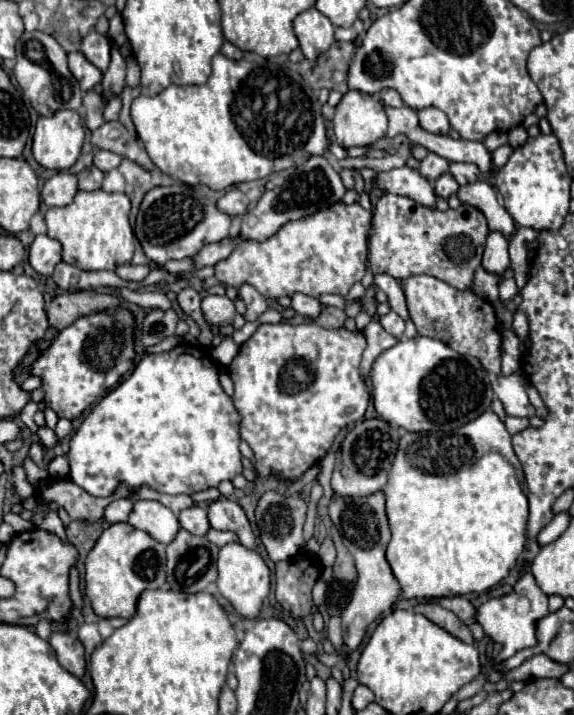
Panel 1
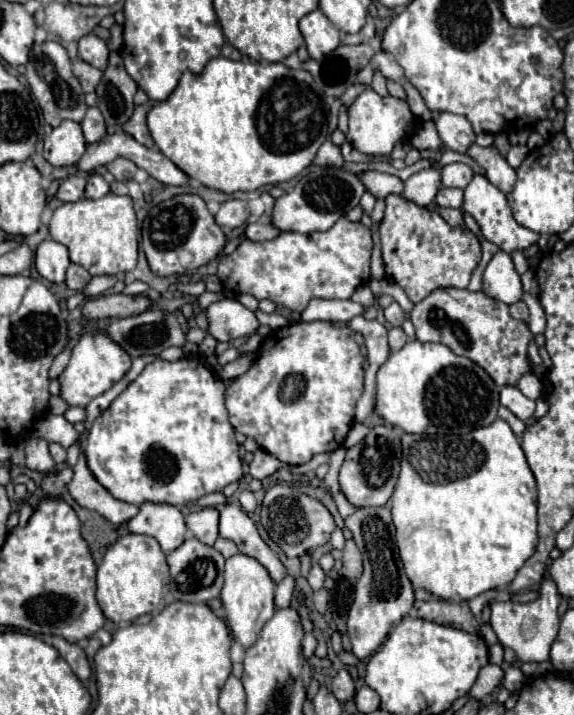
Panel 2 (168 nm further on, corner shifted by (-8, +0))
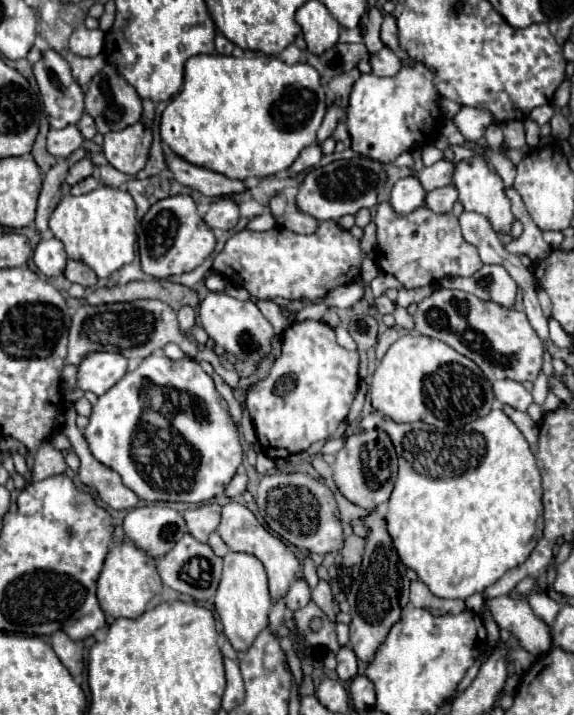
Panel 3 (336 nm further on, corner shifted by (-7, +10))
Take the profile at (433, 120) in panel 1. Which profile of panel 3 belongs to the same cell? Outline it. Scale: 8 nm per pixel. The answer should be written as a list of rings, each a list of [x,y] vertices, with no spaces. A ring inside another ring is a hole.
[[[463,106],[461,112],[453,118],[453,122],[457,124],[457,128],[465,136],[465,140],[475,140],[477,142],[479,138],[483,138],[487,126],[493,124],[495,118],[493,118],[493,114],[489,110]]]

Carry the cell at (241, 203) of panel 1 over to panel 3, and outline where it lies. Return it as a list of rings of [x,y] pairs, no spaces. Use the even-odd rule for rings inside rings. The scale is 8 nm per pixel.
[[[219,198],[217,202],[211,204],[203,220],[211,230],[231,230],[237,226],[239,208],[231,198]]]

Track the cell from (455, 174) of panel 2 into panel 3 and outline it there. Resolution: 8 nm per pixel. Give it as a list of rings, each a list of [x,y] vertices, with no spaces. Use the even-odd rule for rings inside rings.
[[[439,160],[437,164],[423,168],[421,172],[417,172],[417,178],[423,186],[425,192],[431,192],[435,188],[443,188],[447,184],[451,184],[451,176],[453,176],[455,166],[449,160]]]

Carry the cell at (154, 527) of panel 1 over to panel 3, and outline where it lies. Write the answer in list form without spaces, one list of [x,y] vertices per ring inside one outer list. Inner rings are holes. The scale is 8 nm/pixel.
[[[169,506],[131,508],[123,520],[125,536],[159,560],[187,532],[183,516]]]

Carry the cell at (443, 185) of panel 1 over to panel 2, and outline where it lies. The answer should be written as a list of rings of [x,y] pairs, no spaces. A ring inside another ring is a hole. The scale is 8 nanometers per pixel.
[[[440,188],[434,198],[434,204],[444,206],[444,208],[460,208],[462,196],[464,196],[464,192],[460,188]]]

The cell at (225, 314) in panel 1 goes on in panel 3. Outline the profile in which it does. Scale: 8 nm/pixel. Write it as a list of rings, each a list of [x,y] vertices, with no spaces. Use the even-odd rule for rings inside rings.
[[[211,292],[201,304],[199,304],[199,320],[209,338],[225,348],[227,354],[233,356],[233,366],[239,378],[247,378],[257,372],[259,362],[269,356],[271,352],[271,338],[273,338],[273,326],[263,318],[261,310],[255,306],[255,302],[239,302],[227,294]]]

